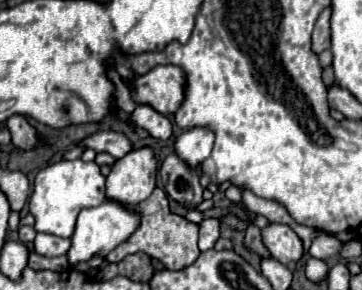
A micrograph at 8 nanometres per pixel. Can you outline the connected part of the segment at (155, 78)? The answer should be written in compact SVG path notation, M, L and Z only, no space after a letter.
M156 66L148 70L144 76L136 76L134 80L124 80L128 86L130 96L136 104L148 104L160 114L174 114L184 98L184 72L178 66Z

